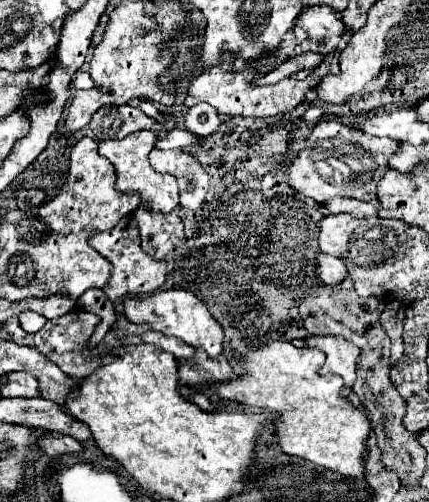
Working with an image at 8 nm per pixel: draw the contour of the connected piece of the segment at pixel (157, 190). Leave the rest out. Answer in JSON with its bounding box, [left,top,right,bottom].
[99,131,179,213]

